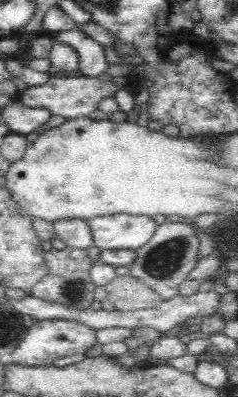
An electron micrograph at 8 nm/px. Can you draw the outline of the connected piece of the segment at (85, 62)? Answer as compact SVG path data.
M79 27L53 34L55 42L61 42L74 49L79 57L78 69L82 75L97 77L107 74L107 60L104 48L90 38Z

